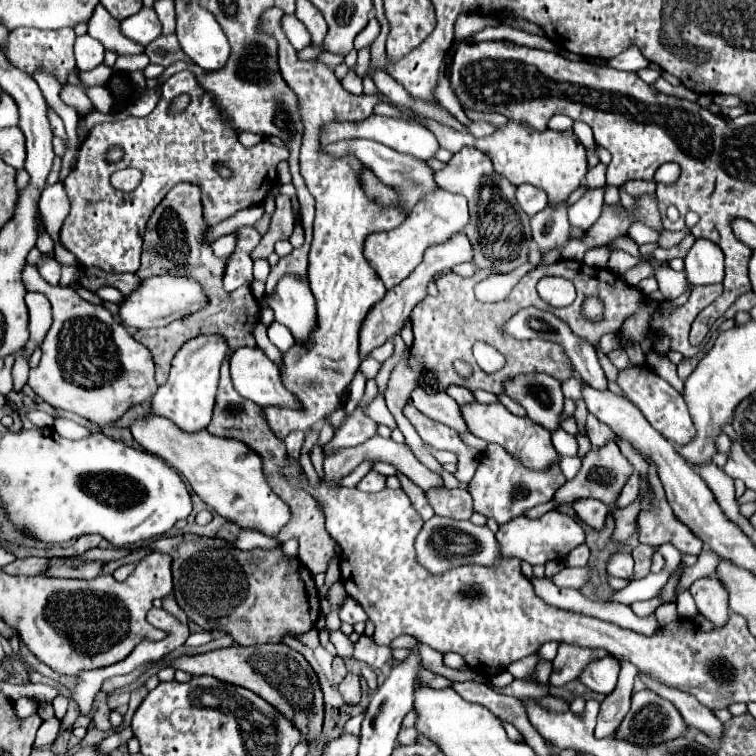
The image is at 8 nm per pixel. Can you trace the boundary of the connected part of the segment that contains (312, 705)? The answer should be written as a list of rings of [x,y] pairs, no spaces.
[[[259,644],[251,648],[243,648],[243,646],[219,648],[205,654],[175,658],[169,662],[169,666],[189,672],[191,676],[207,674],[207,676],[219,678],[221,682],[231,682],[235,686],[249,688],[251,692],[263,696],[269,704],[279,708],[301,730],[303,738],[313,742],[313,738],[321,734],[323,694],[321,694],[317,676],[313,668],[309,666],[309,662],[287,644]]]

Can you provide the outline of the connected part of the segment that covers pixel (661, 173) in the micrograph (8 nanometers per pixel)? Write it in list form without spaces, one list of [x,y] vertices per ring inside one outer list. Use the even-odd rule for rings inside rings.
[[[663,164],[655,172],[655,182],[675,182],[679,178],[679,164]]]

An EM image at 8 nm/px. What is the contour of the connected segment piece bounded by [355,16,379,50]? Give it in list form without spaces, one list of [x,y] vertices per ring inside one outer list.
[[[371,16],[371,20],[367,22],[367,26],[355,38],[355,50],[361,50],[361,48],[369,46],[375,40],[377,34],[379,34],[379,22],[375,20],[375,16]]]

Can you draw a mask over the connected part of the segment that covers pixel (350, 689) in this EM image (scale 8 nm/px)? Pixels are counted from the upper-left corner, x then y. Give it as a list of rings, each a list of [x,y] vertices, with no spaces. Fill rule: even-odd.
[[[347,674],[347,676],[339,682],[337,688],[339,688],[343,700],[345,700],[349,706],[359,704],[359,700],[361,700],[361,686],[359,686],[359,676],[357,676],[357,674]]]

